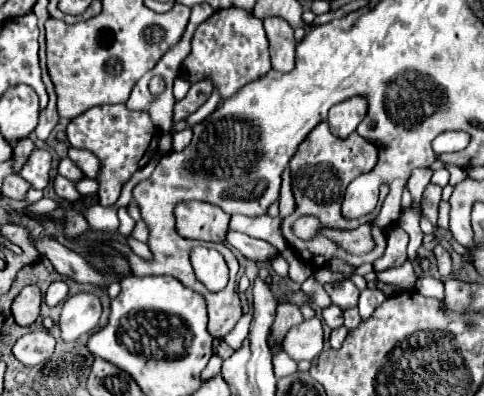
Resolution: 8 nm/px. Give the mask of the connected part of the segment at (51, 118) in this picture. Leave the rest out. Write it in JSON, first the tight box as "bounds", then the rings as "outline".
{"bounds":[38,80,58,140],"outline":[[[44,80],[46,84],[46,90],[48,90],[48,106],[40,112],[40,124],[38,124],[38,138],[40,140],[46,140],[50,136],[54,126],[58,124],[58,112],[56,112],[56,94],[54,94],[54,86],[50,80]]]}

